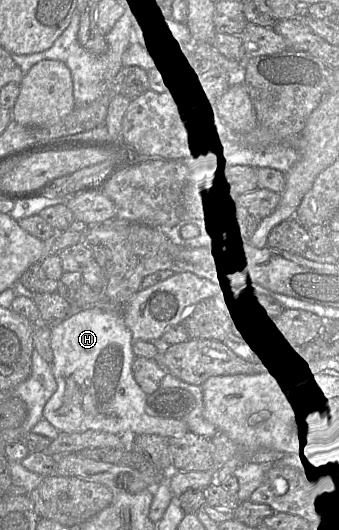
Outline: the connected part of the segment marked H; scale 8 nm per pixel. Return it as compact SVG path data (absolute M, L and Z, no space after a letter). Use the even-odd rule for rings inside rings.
M99 309L78 311L61 323L51 327L51 348L53 351L52 372L57 389L43 409L43 418L59 432L80 433L87 430L122 434L156 434L166 438L188 432L182 418L161 418L145 411L146 393L135 381L132 363L133 338L121 314L112 314Z

